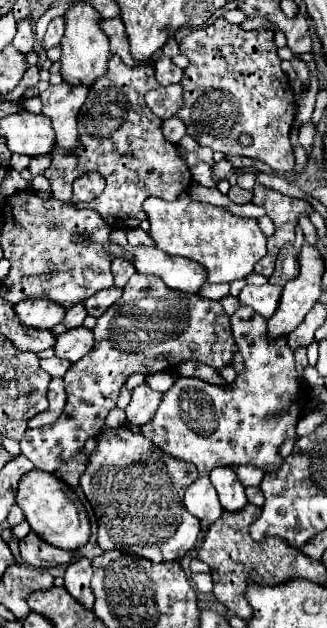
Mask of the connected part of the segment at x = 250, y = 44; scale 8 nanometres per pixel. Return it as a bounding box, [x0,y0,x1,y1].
[177,18,295,172]

